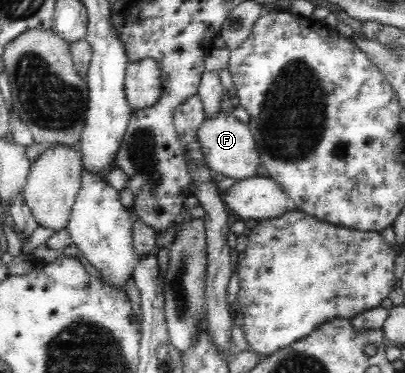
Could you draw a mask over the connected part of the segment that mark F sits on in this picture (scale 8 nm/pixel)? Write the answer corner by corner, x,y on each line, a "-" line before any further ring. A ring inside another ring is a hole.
221,112
212,117
204,117
196,132
196,143
203,152
204,162
215,173
241,180
257,175
259,155
250,128
231,112

